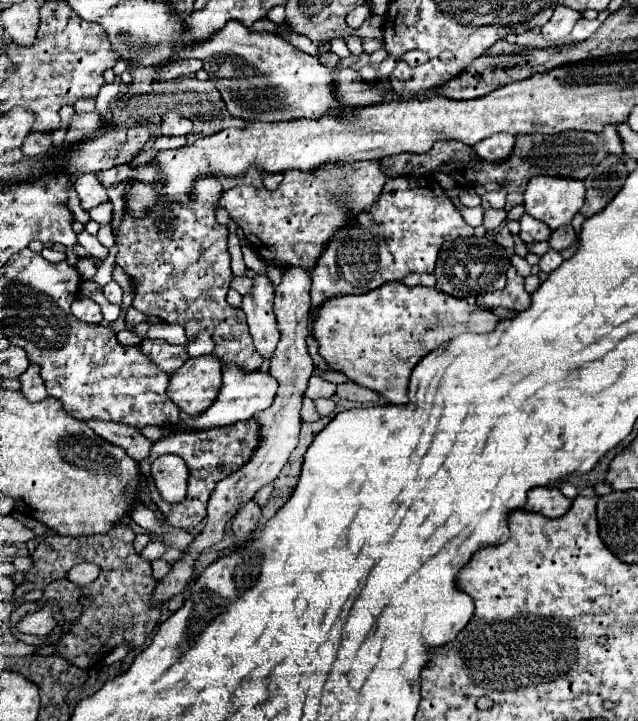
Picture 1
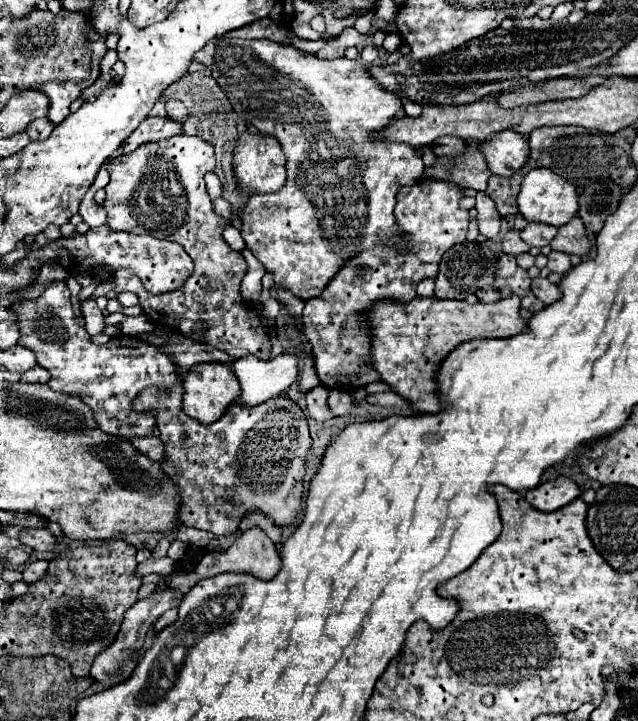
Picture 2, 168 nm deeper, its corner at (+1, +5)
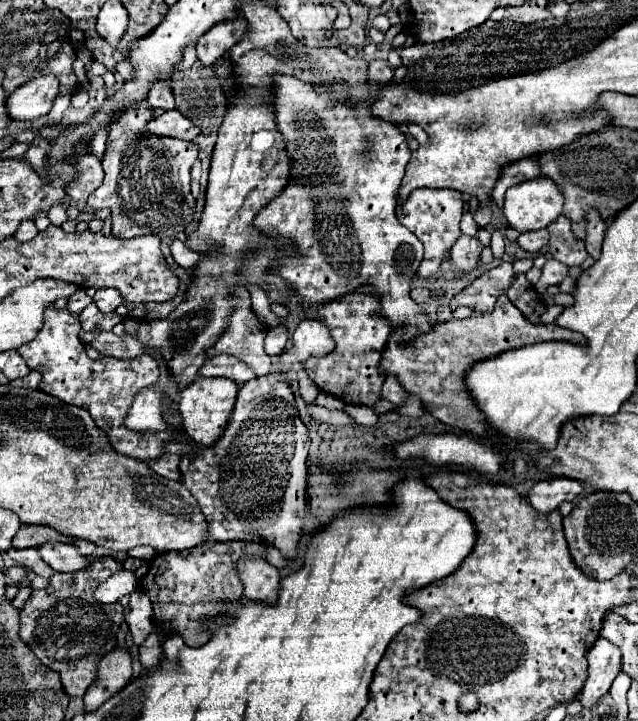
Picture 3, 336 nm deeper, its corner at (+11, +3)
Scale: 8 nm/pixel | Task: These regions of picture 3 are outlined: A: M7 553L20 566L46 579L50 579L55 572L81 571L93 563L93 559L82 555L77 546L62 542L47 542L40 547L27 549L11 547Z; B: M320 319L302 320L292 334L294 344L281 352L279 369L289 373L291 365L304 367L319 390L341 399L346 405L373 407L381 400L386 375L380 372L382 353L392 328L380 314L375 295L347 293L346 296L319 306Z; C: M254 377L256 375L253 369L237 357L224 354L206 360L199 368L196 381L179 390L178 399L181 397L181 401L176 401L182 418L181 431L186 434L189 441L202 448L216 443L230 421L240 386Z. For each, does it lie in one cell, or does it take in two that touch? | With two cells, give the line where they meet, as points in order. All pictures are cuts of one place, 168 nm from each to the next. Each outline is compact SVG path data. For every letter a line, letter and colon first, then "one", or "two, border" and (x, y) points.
A: two, border (36, 548), (40, 557), (54, 572)
B: two, border (319, 320), (330, 331), (335, 344), (334, 349), (322, 356), (310, 356), (299, 365)
C: two, border (198, 376), (226, 377), (240, 385)

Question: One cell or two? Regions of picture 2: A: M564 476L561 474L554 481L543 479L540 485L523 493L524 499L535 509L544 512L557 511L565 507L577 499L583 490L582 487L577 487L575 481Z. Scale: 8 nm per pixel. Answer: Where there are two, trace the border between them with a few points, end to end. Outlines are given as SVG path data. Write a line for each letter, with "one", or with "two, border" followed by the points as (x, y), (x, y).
A: one

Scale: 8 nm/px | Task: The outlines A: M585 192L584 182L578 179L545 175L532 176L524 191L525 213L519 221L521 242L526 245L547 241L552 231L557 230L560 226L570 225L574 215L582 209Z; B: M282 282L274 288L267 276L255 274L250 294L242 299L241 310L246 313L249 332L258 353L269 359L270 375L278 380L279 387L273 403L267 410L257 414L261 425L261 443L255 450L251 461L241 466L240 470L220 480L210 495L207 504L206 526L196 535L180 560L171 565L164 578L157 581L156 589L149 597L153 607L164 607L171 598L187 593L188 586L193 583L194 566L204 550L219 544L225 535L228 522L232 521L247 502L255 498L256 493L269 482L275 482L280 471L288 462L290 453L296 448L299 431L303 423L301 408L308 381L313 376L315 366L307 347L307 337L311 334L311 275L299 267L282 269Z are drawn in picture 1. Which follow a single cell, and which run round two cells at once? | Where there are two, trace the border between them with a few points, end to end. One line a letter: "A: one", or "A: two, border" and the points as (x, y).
A: two, border (525, 213), (543, 221), (552, 230)
B: two, border (275, 288), (273, 314), (279, 332), (279, 339), (269, 359)

